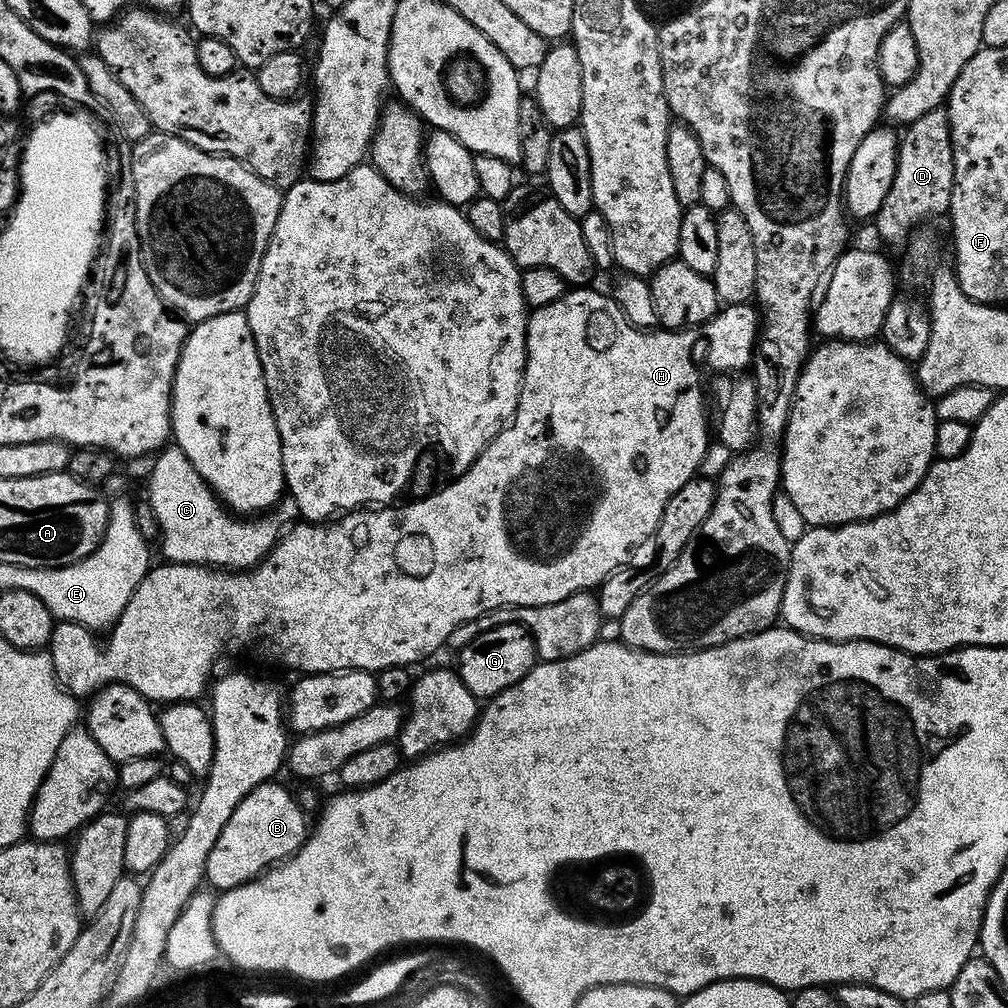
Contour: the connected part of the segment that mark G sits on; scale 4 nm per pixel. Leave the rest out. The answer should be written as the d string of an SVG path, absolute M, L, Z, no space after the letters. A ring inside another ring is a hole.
M515 622L494 626L478 634L474 642L459 649L458 656L460 656L458 671L462 682L466 690L470 690L470 694L474 694L480 702L487 702L493 696L502 694L502 690L514 686L514 682L522 682L522 678L526 678L529 670L538 663L535 640L526 628Z

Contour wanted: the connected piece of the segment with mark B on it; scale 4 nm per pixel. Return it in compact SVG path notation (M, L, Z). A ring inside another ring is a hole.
M277 782L259 784L230 814L230 822L222 826L222 834L218 834L218 842L214 842L214 850L210 850L210 858L204 871L207 883L213 884L216 890L237 888L250 882L261 872L277 865L294 855L304 845L310 831L310 824L304 821L305 809L301 808L299 799L291 796Z

